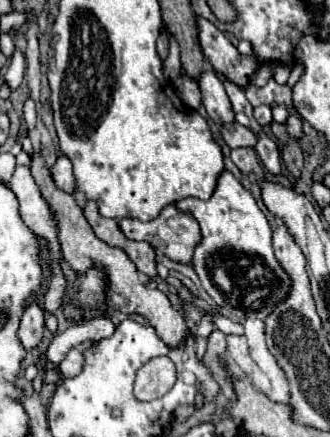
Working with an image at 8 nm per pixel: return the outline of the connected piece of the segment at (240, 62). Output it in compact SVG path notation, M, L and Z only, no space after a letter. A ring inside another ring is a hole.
M198 18L198 38L200 38L202 52L210 62L212 70L222 74L236 86L246 88L252 74L260 66L258 58L254 54L250 56L240 54L238 48L232 46L232 42L214 24L210 24L204 18Z

